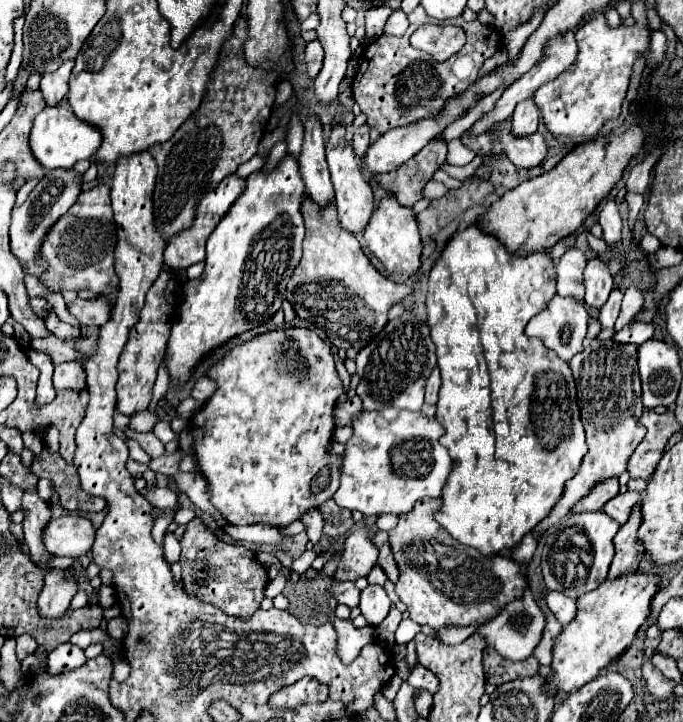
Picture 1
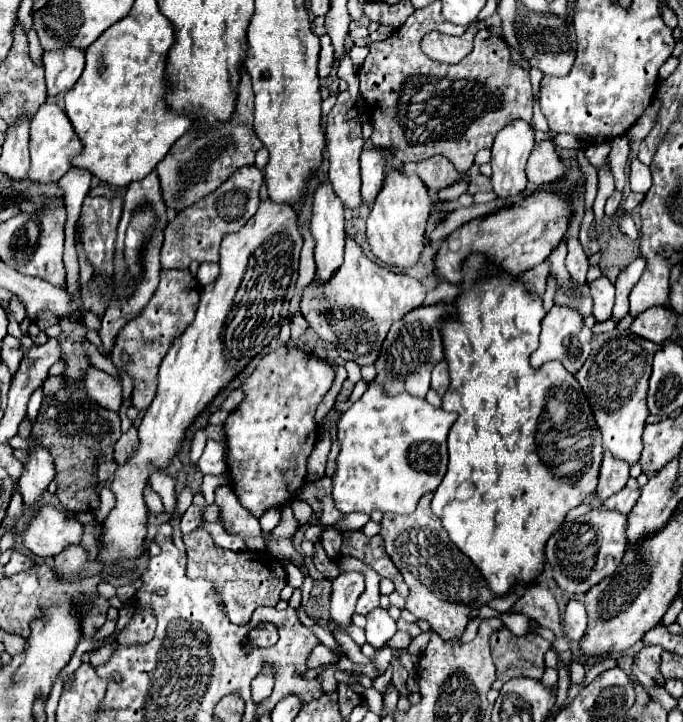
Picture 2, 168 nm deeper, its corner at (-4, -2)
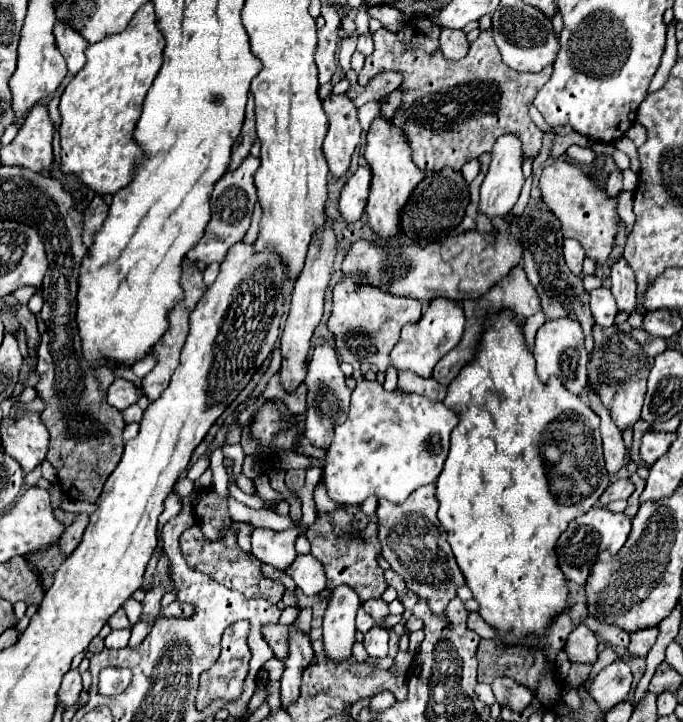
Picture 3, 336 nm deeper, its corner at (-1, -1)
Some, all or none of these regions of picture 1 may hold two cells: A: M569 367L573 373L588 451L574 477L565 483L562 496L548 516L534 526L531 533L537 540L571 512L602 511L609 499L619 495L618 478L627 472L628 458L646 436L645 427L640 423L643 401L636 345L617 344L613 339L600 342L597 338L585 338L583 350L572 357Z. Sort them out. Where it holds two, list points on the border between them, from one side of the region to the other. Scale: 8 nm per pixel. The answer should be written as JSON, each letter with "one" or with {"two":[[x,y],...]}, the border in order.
{"A":{"two":[[617,478],[602,479],[571,508],[571,511]]}}

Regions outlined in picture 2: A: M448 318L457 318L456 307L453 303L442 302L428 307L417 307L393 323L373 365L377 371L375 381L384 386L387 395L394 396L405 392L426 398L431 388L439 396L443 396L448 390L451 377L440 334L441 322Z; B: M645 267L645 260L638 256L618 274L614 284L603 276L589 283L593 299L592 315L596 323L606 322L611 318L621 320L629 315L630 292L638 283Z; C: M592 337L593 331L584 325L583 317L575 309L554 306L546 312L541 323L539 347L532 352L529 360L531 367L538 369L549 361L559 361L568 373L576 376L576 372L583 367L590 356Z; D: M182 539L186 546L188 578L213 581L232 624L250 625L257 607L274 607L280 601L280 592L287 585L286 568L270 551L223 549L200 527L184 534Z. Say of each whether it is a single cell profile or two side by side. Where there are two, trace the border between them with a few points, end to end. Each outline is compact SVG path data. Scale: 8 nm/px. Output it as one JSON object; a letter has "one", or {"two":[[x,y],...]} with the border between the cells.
{"A":{"two":[[444,360],[441,359],[430,371],[431,387]]},"B":{"two":[[614,284],[614,301],[612,317]]},"C":"one","D":"one"}

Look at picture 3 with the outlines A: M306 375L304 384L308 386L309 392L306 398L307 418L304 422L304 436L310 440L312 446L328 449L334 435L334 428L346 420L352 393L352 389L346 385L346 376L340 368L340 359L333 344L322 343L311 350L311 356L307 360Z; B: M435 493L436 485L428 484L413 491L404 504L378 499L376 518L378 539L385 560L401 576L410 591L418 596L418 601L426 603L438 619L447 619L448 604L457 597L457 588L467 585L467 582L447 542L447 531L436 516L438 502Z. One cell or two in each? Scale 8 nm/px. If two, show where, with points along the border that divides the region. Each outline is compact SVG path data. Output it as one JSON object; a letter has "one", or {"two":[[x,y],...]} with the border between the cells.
{"A":"one","B":"one"}

